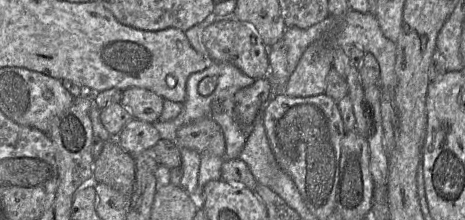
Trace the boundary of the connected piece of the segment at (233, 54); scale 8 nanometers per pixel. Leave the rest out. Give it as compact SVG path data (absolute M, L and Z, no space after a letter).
M234 16L230 19L215 21L207 26L202 32L202 42L210 59L214 62L230 63L254 79L263 78L269 72L268 47L248 23Z

